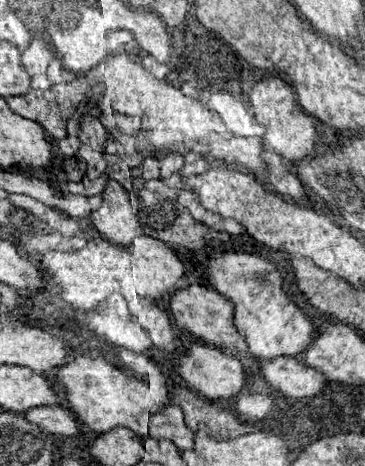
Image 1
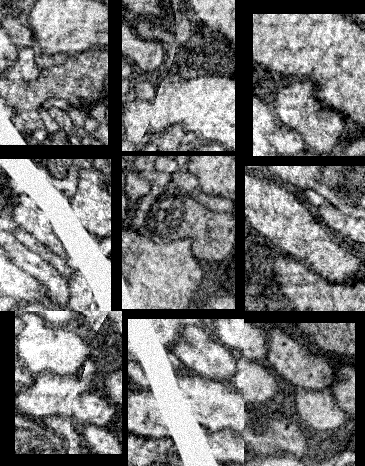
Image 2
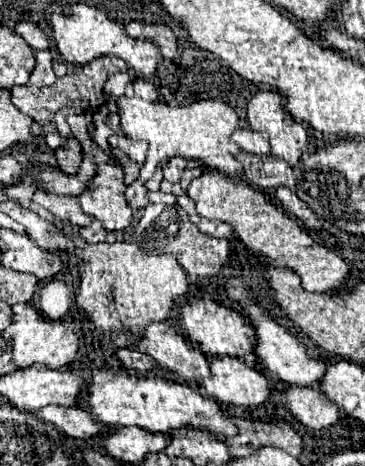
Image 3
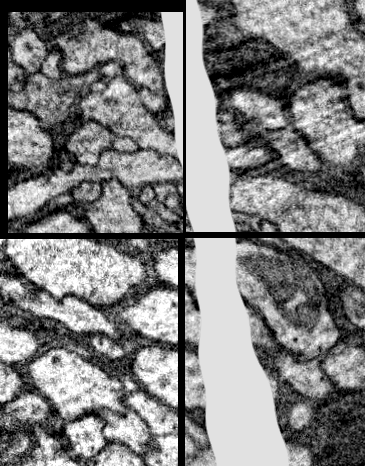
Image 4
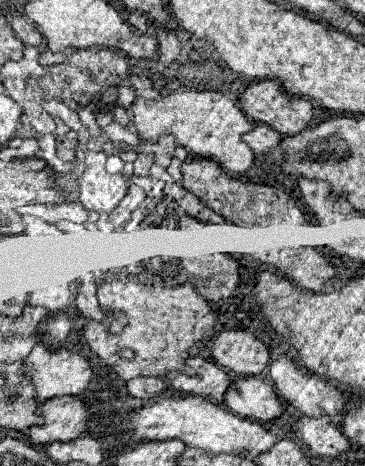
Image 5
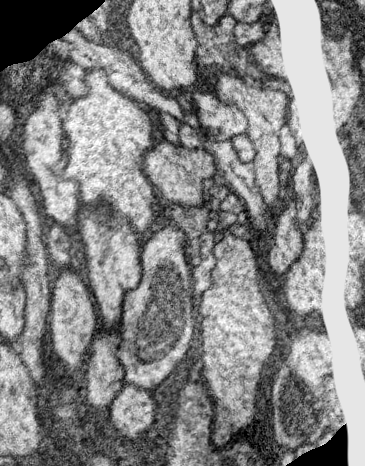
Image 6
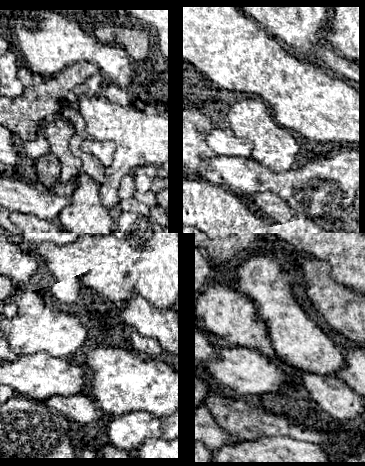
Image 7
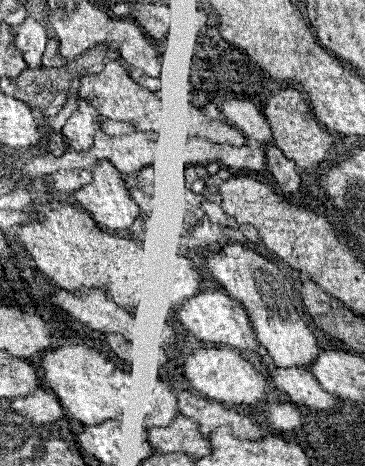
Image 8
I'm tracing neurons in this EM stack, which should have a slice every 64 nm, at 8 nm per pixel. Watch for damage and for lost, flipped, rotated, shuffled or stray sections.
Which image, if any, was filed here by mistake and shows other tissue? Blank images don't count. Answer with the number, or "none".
none

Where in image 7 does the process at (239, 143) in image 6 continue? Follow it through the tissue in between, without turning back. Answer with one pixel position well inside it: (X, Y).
(104, 151)

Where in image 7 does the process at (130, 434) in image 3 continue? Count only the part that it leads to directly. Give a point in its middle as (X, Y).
(132, 431)

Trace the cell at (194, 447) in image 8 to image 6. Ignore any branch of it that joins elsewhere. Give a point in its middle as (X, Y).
(6, 306)

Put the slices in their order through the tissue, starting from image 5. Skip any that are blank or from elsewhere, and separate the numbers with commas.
5, 2, 3, 7, 1, 8, 4, 6

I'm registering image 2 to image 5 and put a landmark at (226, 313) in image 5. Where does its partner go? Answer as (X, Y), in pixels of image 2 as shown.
(221, 283)

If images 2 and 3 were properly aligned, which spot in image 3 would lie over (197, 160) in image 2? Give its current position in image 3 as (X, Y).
(195, 185)

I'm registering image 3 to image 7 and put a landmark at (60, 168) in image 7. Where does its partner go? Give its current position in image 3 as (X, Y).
(87, 156)

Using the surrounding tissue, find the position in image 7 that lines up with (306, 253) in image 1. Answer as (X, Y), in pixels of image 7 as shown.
(326, 258)

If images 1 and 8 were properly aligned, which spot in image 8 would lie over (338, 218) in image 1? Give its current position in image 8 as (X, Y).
(337, 230)

